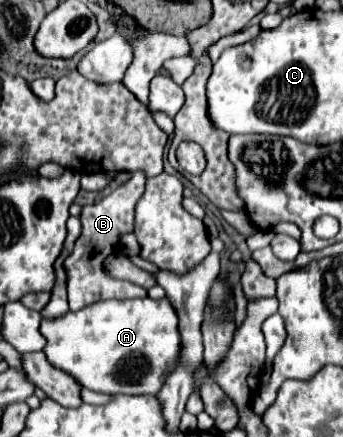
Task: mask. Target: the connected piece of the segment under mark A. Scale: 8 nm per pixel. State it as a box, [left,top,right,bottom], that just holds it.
[40,298,182,394]

